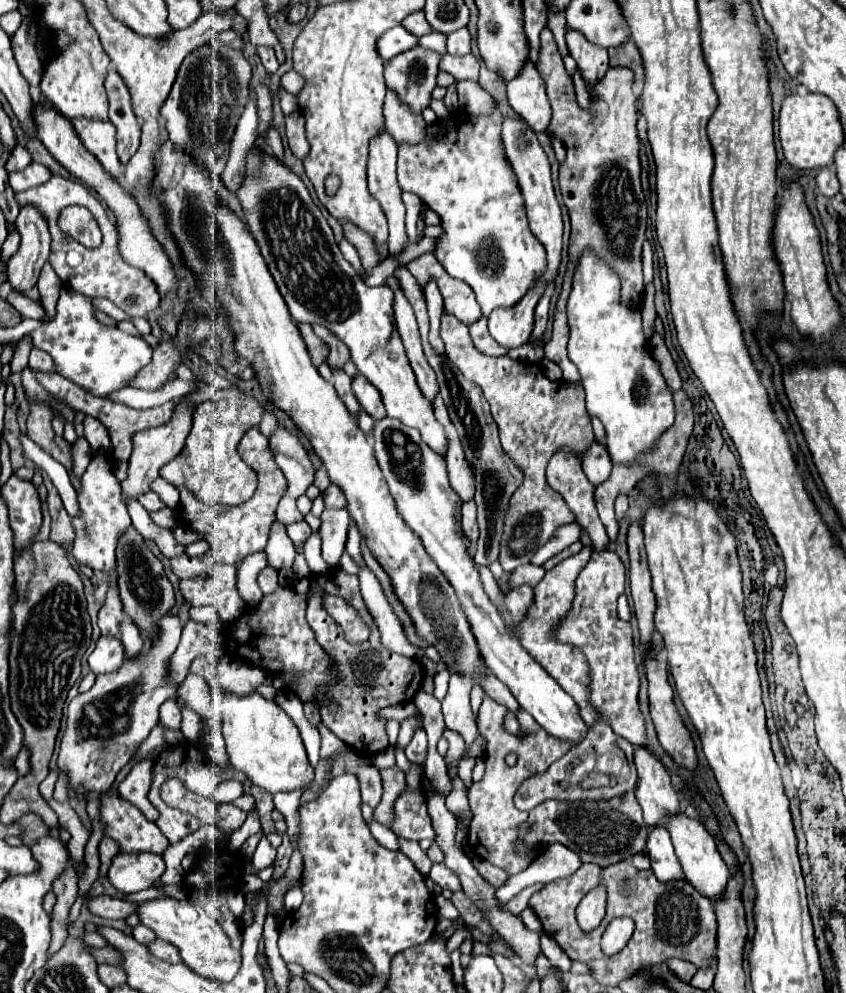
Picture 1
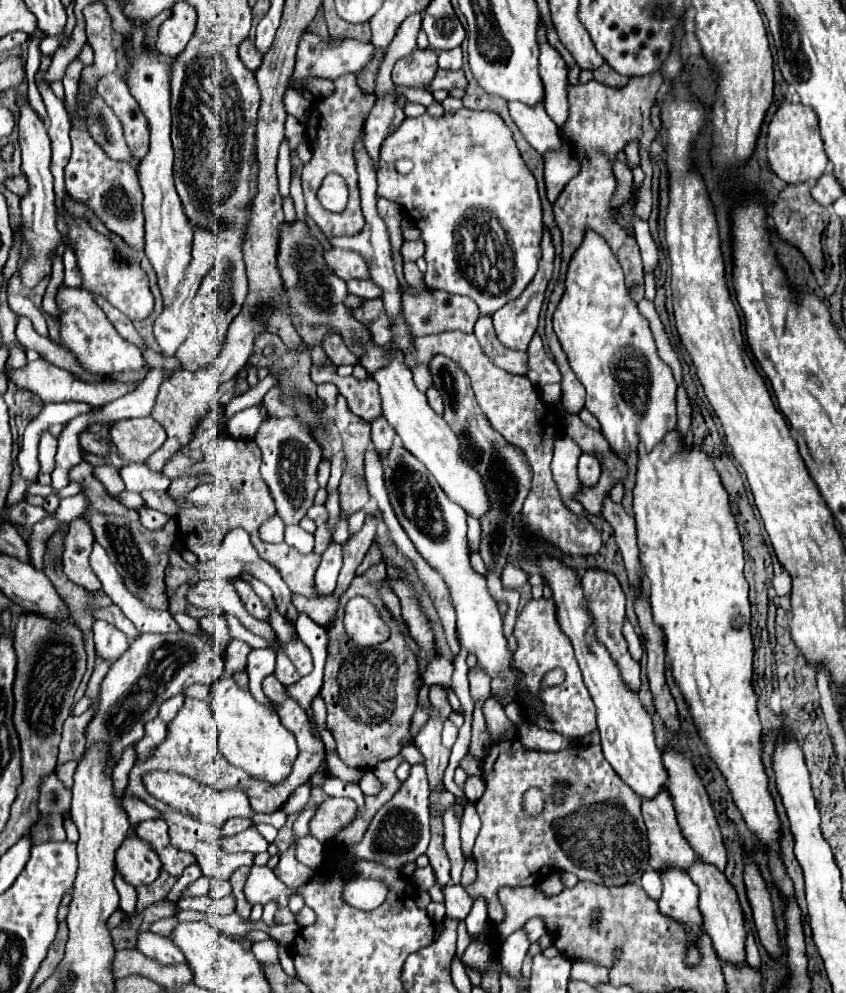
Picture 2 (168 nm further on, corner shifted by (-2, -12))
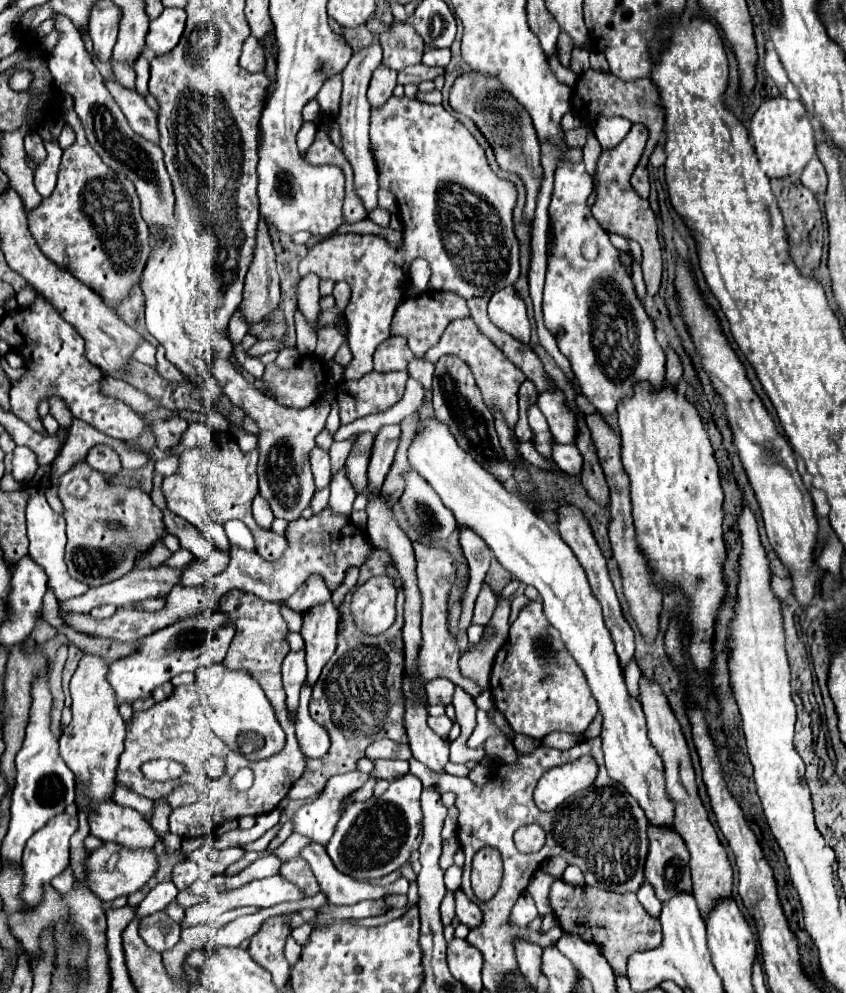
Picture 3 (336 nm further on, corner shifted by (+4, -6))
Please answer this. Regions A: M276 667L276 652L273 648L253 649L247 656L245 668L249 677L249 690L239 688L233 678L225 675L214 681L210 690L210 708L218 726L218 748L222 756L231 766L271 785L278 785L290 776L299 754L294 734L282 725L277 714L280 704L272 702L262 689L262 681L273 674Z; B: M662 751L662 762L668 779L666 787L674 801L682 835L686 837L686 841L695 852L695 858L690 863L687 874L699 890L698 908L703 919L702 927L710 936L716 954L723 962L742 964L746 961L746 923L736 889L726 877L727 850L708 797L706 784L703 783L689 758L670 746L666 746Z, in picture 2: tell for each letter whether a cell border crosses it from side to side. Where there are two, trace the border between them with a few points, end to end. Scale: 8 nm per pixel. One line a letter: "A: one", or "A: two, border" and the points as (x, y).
A: two, border (249, 690), (249, 693), (256, 701), (276, 712)
B: two, border (695, 855), (700, 855), (706, 861), (713, 863), (724, 871)

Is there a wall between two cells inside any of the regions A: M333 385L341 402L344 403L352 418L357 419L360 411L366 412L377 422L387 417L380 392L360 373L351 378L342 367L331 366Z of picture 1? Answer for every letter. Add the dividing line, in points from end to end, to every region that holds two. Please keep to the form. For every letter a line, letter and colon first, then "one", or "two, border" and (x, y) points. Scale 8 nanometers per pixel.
A: two, border (352, 378), (350, 383), (352, 393), (363, 410)

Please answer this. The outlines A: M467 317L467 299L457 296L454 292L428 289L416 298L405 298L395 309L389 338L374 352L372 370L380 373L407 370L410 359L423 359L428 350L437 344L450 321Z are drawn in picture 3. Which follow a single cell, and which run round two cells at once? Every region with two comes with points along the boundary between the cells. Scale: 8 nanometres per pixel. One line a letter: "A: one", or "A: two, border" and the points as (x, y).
A: two, border (390, 334), (400, 335), (415, 356)

